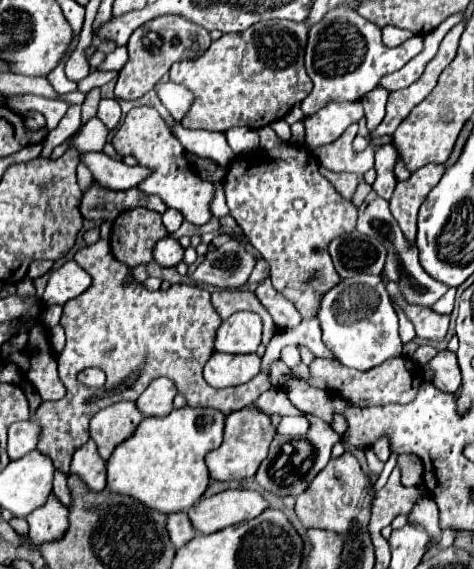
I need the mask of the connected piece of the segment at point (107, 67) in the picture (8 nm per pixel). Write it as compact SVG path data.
M118 47L118 49L114 49L112 53L106 55L106 59L104 59L102 65L98 67L98 71L120 71L120 69L124 67L126 59L128 59L126 47Z

